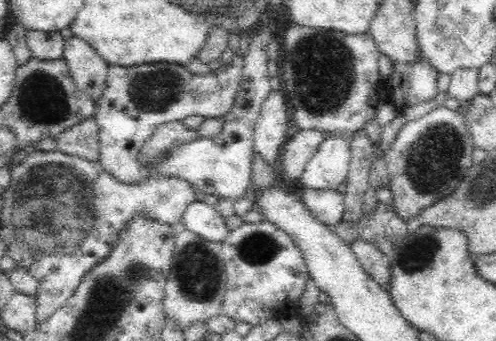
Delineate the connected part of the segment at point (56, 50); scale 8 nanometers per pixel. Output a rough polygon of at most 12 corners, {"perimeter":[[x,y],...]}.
{"perimeter":[[27,29],[30,56],[60,59],[57,30]]}

